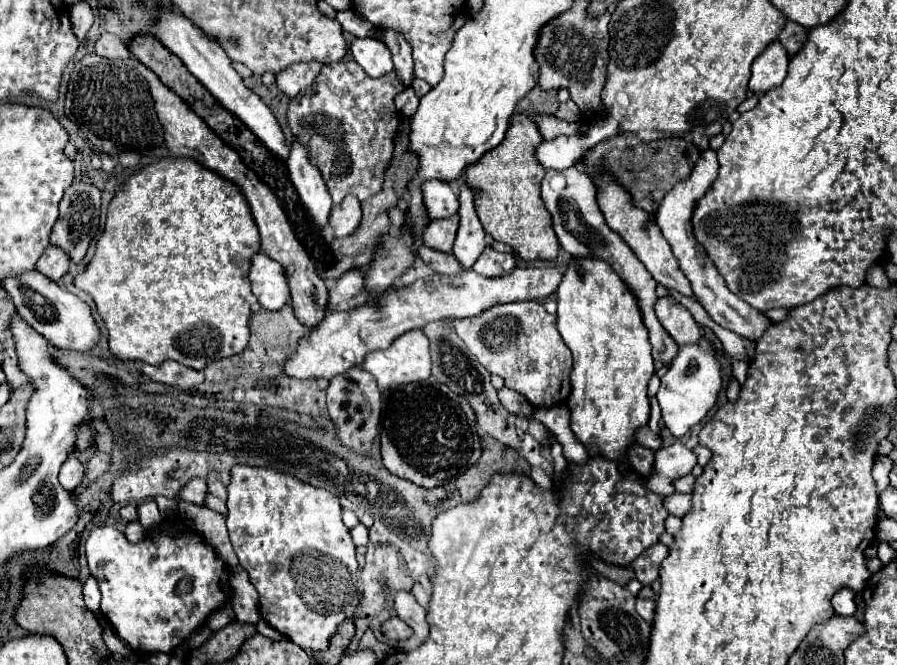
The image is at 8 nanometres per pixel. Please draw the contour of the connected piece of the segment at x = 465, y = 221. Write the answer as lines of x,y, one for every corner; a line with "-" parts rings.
463,185
459,193
459,231
457,241
453,245
453,253
459,259
459,263
465,269
471,269
471,265
477,261
477,257
487,247
487,233
477,217
475,211
475,189
471,185

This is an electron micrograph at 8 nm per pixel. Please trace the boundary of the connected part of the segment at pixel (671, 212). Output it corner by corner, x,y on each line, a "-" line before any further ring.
710,148
701,151
699,161
695,163
691,175
687,179
679,181
663,197
659,209
655,211
655,221
661,227
663,237
669,241
669,245
671,245
671,249
673,249
677,261
679,261
679,267
683,269
683,273
687,273
687,279
691,281
691,287
695,289
695,297
699,297
699,303
705,307
705,311
711,315
711,319
717,325
721,325
721,327
725,327
729,331
735,331
737,335
741,335
745,339
757,341
763,335
763,331
773,325
773,321
763,311
751,309
751,305
747,305
735,293
729,291
729,287
725,285
721,273
717,271
713,261
703,251
703,247
695,241
695,235
693,235
691,217
693,217
695,205
707,193
707,189
713,185
713,181
717,179
717,171
719,171
719,163
717,163
716,151

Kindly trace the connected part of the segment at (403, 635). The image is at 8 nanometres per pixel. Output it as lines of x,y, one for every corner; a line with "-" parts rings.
391,617
389,621
385,621
381,631
387,639
393,639
393,641
395,639
409,639
413,635
411,627
405,621
399,621
399,617

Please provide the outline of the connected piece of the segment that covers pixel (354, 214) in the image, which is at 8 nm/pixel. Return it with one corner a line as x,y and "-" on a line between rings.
347,195
341,205
333,207
329,225
335,233
335,237
347,237
347,235
351,235
351,231
355,231
355,227
359,225
359,219
361,219
359,199
355,199
353,195

